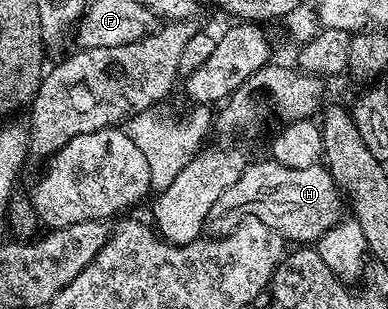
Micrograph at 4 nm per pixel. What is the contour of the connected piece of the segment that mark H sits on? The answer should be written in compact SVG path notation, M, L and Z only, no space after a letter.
M271 160L253 161L244 169L242 176L238 176L238 180L234 180L234 185L231 188L226 188L226 192L222 192L218 204L214 204L214 208L210 208L208 216L212 220L222 217L223 214L251 216L262 220L269 228L279 232L289 243L315 244L333 224L340 221L342 217L340 198L342 200L341 191L332 178L327 165L317 164L310 168L286 168Z

